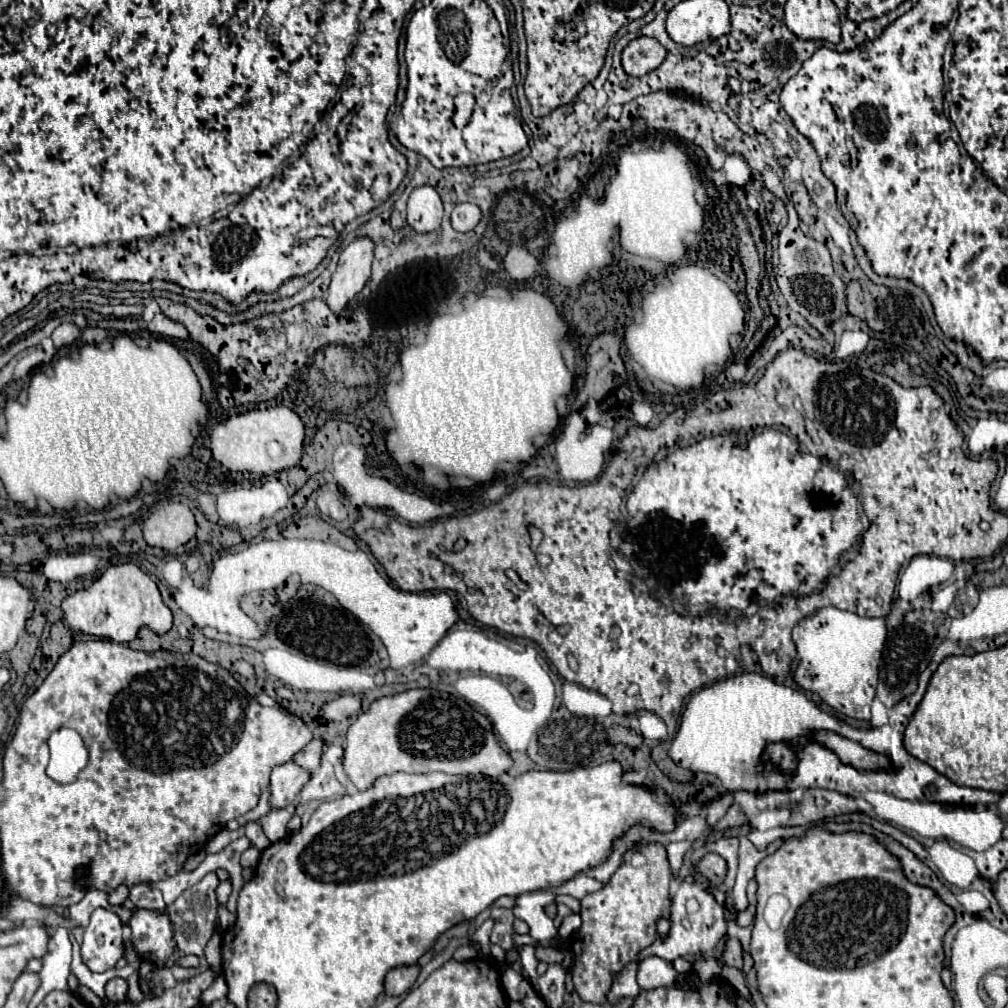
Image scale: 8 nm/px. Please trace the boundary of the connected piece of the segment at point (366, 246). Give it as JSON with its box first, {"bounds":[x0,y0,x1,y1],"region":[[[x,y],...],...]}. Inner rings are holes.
{"bounds":[325,237,375,313],"region":[[[359,237],[341,253],[325,299],[333,313],[341,313],[349,305],[349,301],[365,287],[371,275],[373,247],[375,245],[371,239]]]}

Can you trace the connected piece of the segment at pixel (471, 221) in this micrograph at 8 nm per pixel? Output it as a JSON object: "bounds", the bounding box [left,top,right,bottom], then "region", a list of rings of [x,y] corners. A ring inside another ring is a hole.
{"bounds":[451,203,481,233],"region":[[[459,203],[451,213],[451,225],[455,231],[467,233],[477,227],[481,221],[481,209],[473,203]]]}

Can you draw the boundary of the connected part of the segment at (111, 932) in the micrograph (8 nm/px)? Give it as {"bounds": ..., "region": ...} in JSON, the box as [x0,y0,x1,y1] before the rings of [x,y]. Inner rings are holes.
{"bounds":[81,909,125,973],"region":[[[109,909],[93,911],[81,943],[81,959],[91,971],[103,973],[115,967],[115,963],[123,957],[125,943],[121,929],[123,925],[113,911]]]}

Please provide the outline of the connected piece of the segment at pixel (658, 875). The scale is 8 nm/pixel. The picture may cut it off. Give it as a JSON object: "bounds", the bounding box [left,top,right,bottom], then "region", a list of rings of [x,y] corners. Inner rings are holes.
{"bounds":[567,843,671,1005],"region":[[[649,843],[643,845],[643,853],[647,857],[643,867],[633,867],[629,855],[625,855],[623,865],[607,885],[580,901],[582,925],[567,941],[567,949],[573,955],[573,985],[583,1001],[603,1005],[615,975],[619,975],[627,963],[639,961],[639,953],[657,939],[657,921],[661,917],[669,919],[671,869],[665,847]]]}

